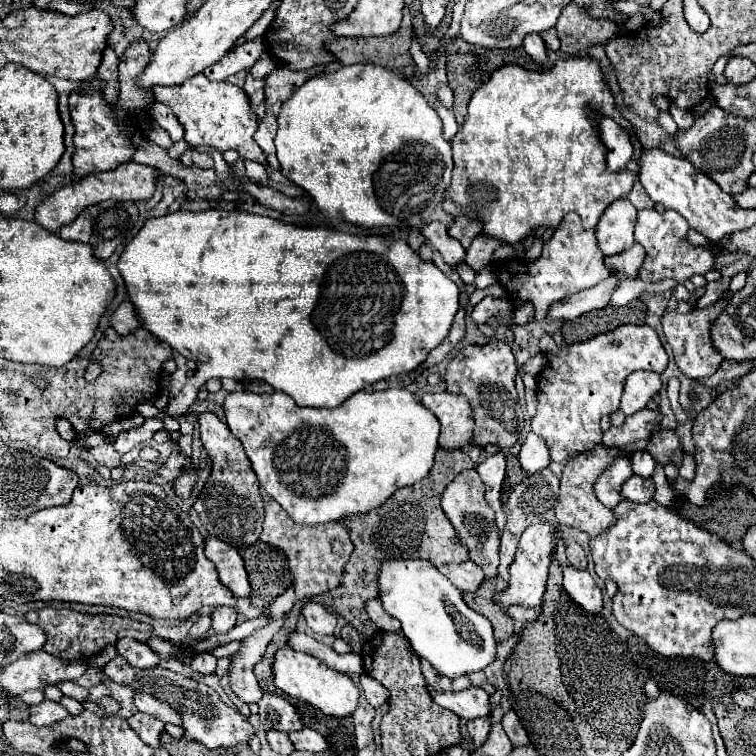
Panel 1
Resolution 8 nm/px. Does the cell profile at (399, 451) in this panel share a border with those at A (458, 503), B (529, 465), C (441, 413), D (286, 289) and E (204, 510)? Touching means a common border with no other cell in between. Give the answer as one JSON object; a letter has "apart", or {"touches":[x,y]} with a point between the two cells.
{"A":"apart","B":"apart","C":{"touches":[435,418]},"D":{"touches":[314,406]},"E":{"touches":[244,452]}}

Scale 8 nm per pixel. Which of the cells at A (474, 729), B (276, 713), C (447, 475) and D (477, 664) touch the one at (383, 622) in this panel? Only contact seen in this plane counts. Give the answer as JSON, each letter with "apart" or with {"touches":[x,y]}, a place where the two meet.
{"A":"apart","B":"apart","C":{"touches":[368,600]},"D":{"touches":[389,613]}}

